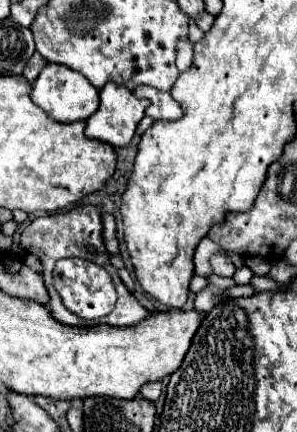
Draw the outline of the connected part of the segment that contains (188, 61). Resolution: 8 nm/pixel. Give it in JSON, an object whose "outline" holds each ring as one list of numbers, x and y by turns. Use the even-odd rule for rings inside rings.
{"outline":[[184,40,184,44,180,44,180,52,178,52,178,58,176,58,176,66,178,66,178,72,186,72,190,66,192,66,192,44,188,40]]}

